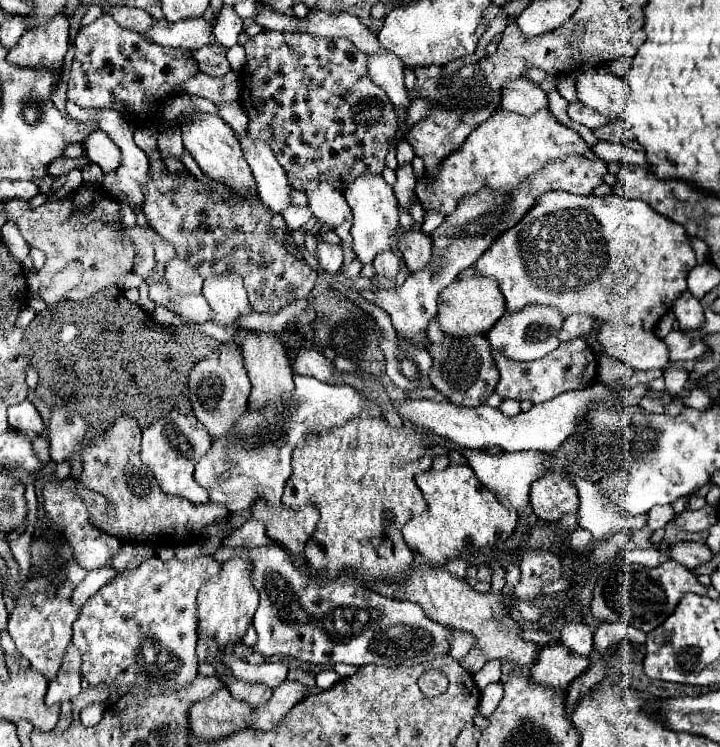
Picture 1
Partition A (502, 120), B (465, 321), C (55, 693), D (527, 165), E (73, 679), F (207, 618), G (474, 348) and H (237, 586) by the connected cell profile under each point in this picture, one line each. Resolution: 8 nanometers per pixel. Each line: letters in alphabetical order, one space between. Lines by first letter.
A D
B
C E
F H
G

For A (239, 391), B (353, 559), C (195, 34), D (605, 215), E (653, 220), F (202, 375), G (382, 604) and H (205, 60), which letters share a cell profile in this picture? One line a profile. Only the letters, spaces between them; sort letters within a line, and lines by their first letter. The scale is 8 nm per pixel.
A F
B
C
D E
G
H

